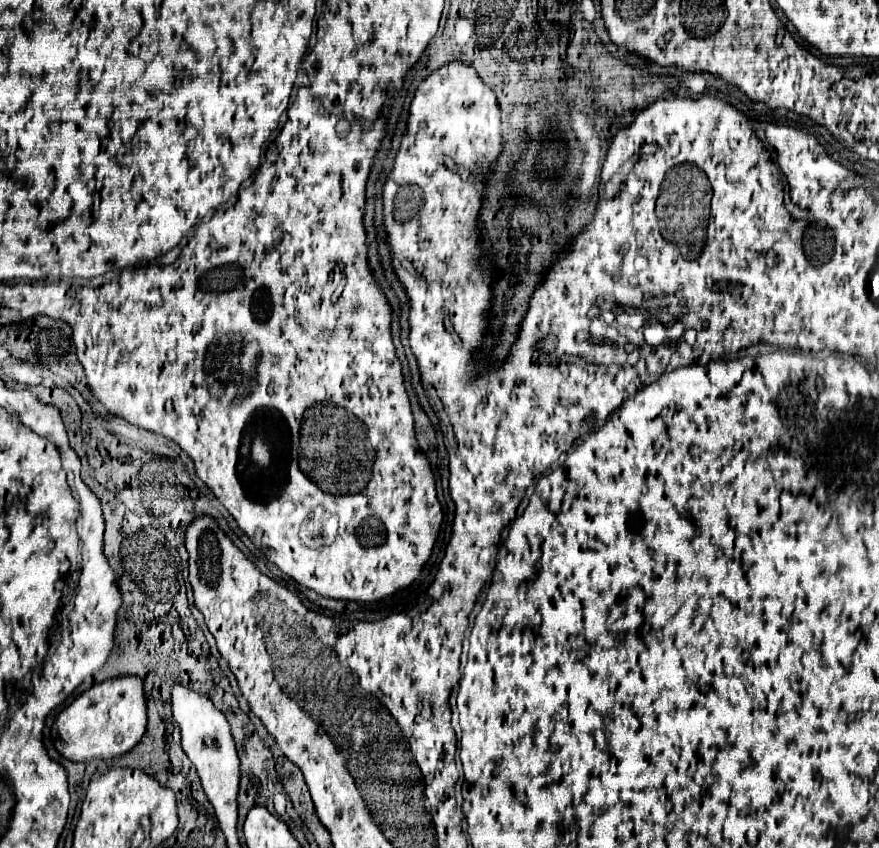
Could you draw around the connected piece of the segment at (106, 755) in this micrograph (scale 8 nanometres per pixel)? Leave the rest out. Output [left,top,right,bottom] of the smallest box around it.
[53,675,147,763]

